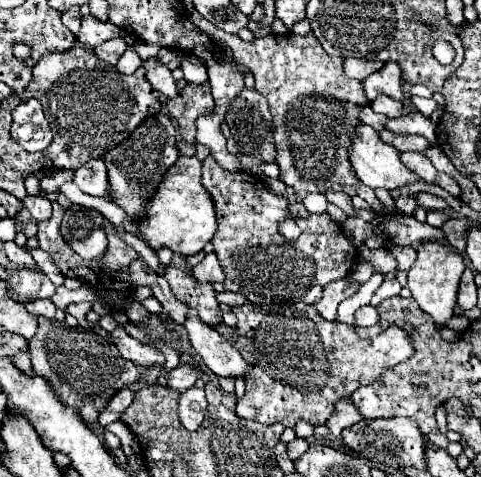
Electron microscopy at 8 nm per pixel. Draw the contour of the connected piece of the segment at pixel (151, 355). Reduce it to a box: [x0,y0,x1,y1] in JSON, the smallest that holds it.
[111,324,165,368]

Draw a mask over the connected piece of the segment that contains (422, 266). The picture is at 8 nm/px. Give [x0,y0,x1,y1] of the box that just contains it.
[407,240,465,324]

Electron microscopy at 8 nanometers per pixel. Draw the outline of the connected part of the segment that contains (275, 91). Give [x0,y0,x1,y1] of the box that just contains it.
[191,12,395,216]

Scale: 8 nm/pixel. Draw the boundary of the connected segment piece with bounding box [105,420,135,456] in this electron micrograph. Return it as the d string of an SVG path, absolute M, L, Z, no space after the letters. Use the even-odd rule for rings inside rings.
M119 420L119 422L113 422L113 424L105 426L105 430L107 430L107 432L113 432L113 434L117 434L117 436L119 436L119 440L121 440L121 444L123 444L123 452L125 452L127 456L131 456L131 454L133 454L131 444L133 444L135 436L133 436L133 434L131 434L131 430L127 428L127 424L123 424L123 422Z

